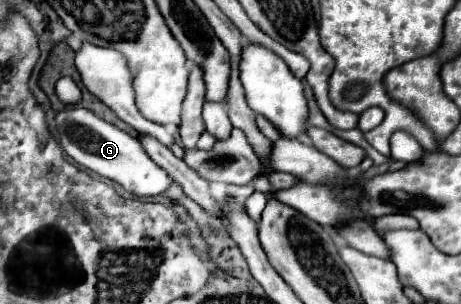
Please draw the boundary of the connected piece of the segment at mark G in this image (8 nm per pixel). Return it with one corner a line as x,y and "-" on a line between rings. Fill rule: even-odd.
82,107
60,111
56,115
56,123
58,123
62,149
82,167
120,183
128,193
136,197
158,197
170,189
172,185
170,175
164,173
162,167
158,167
148,157
144,147
128,133
96,117
92,111
86,111

